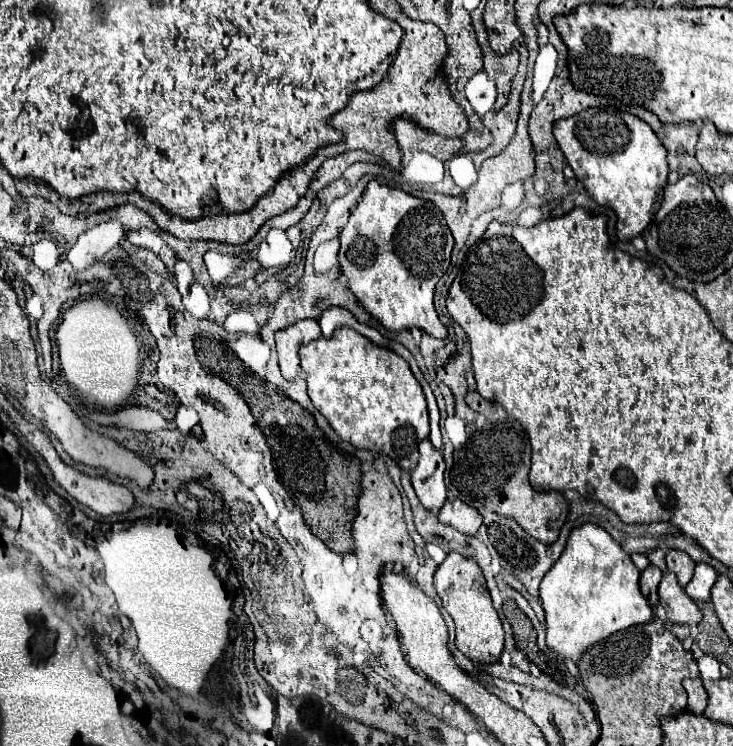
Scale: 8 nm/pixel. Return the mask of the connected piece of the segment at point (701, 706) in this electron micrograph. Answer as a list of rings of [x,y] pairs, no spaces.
[[[684,679],[684,689],[688,691],[688,711],[702,715],[708,707],[708,693],[700,679]]]

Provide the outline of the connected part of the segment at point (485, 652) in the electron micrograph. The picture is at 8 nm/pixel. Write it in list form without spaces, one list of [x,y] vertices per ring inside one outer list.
[[[448,553],[446,561],[434,575],[434,587],[438,591],[438,597],[442,599],[444,609],[456,623],[456,647],[476,665],[490,665],[500,661],[500,655],[504,651],[504,629],[496,609],[492,607],[486,579],[478,563],[462,557],[460,553]]]

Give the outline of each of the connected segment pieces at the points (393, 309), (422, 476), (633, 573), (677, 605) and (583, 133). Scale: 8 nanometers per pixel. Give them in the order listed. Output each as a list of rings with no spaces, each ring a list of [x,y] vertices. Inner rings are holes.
[[[370,181],[362,195],[362,201],[350,215],[348,225],[340,231],[338,259],[342,275],[346,275],[350,291],[356,295],[358,303],[388,331],[404,331],[418,327],[420,331],[436,339],[446,339],[448,329],[440,323],[438,313],[434,309],[434,289],[440,277],[450,267],[452,247],[452,233],[446,225],[442,211],[434,203],[418,199],[400,189],[390,189],[386,185],[380,185],[378,181]]]
[[[426,439],[418,445],[420,461],[412,471],[412,487],[420,499],[420,503],[438,513],[440,507],[446,503],[446,485],[444,485],[444,457],[434,445]]]
[[[584,523],[582,527],[572,529],[564,553],[540,583],[540,603],[546,613],[546,645],[560,653],[564,659],[580,661],[588,647],[610,637],[612,633],[650,621],[654,613],[646,597],[640,593],[638,579],[640,571],[632,563],[630,555],[602,527],[594,523]]]
[[[666,573],[658,587],[660,605],[664,603],[668,621],[672,625],[698,625],[702,613],[698,605],[686,595],[686,591],[678,585],[674,573]]]
[[[596,107],[556,121],[554,137],[576,179],[584,185],[586,193],[598,205],[614,209],[618,217],[618,239],[630,241],[632,237],[640,235],[662,203],[662,191],[668,177],[666,149],[662,147],[654,131],[650,131],[650,127],[642,123],[642,119],[630,113]]]

